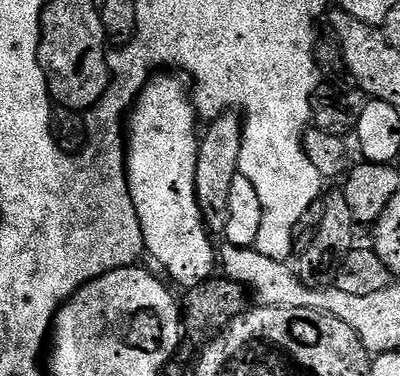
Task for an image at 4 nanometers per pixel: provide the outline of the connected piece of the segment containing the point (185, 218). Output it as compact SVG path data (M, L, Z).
M164 74L153 75L145 84L126 120L128 193L138 214L145 253L149 257L152 255L164 267L165 274L174 283L181 284L181 289L187 290L198 286L203 280L213 279L214 269L218 264L218 252L215 247L212 249L213 237L204 226L202 210L198 210L196 201L194 174L198 174L198 150L201 142L198 132L196 136L196 105L192 102L185 81L179 75L160 75Z

